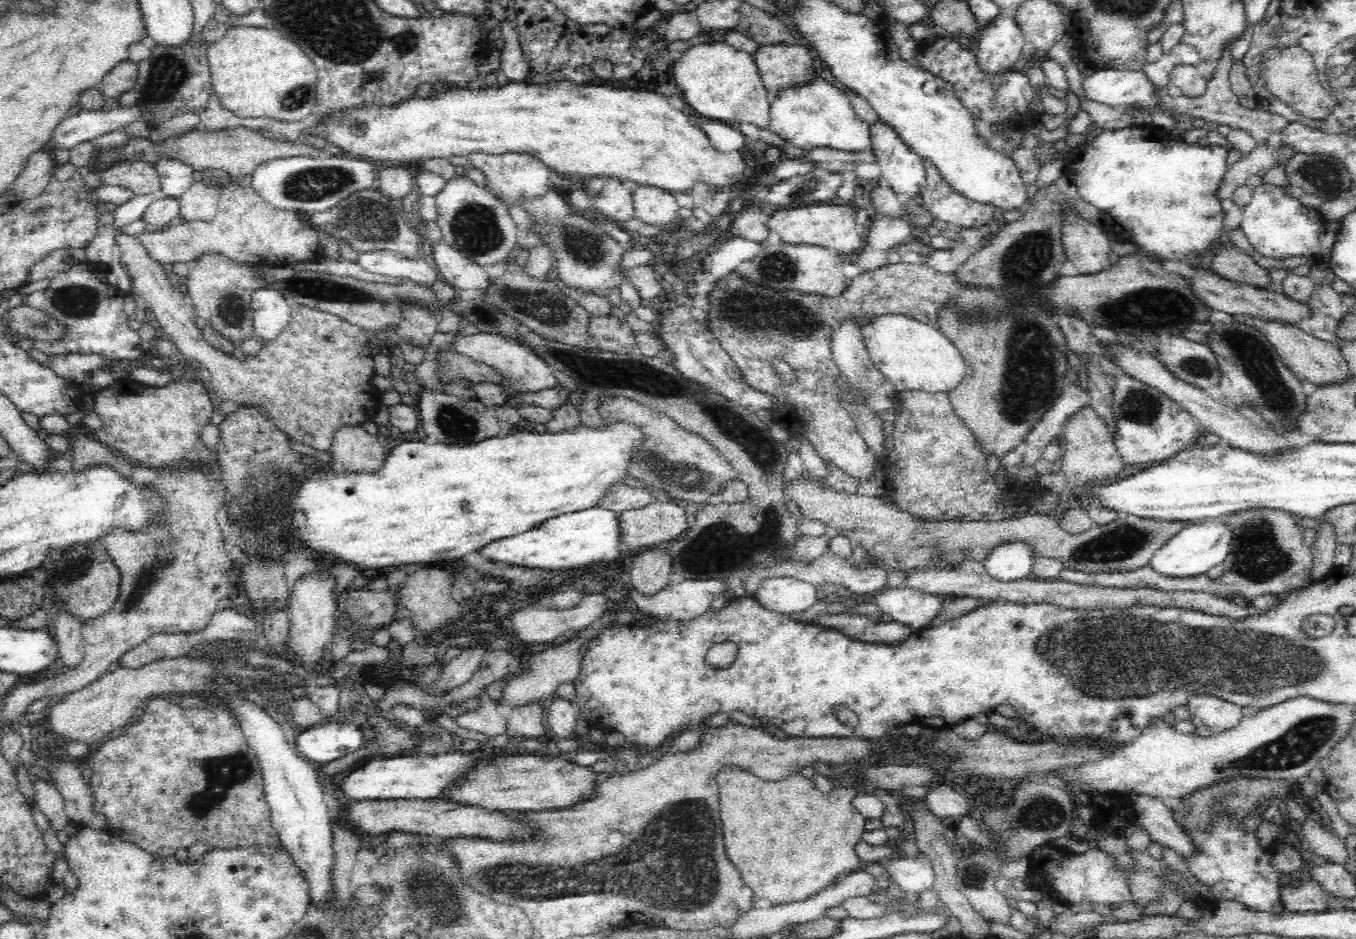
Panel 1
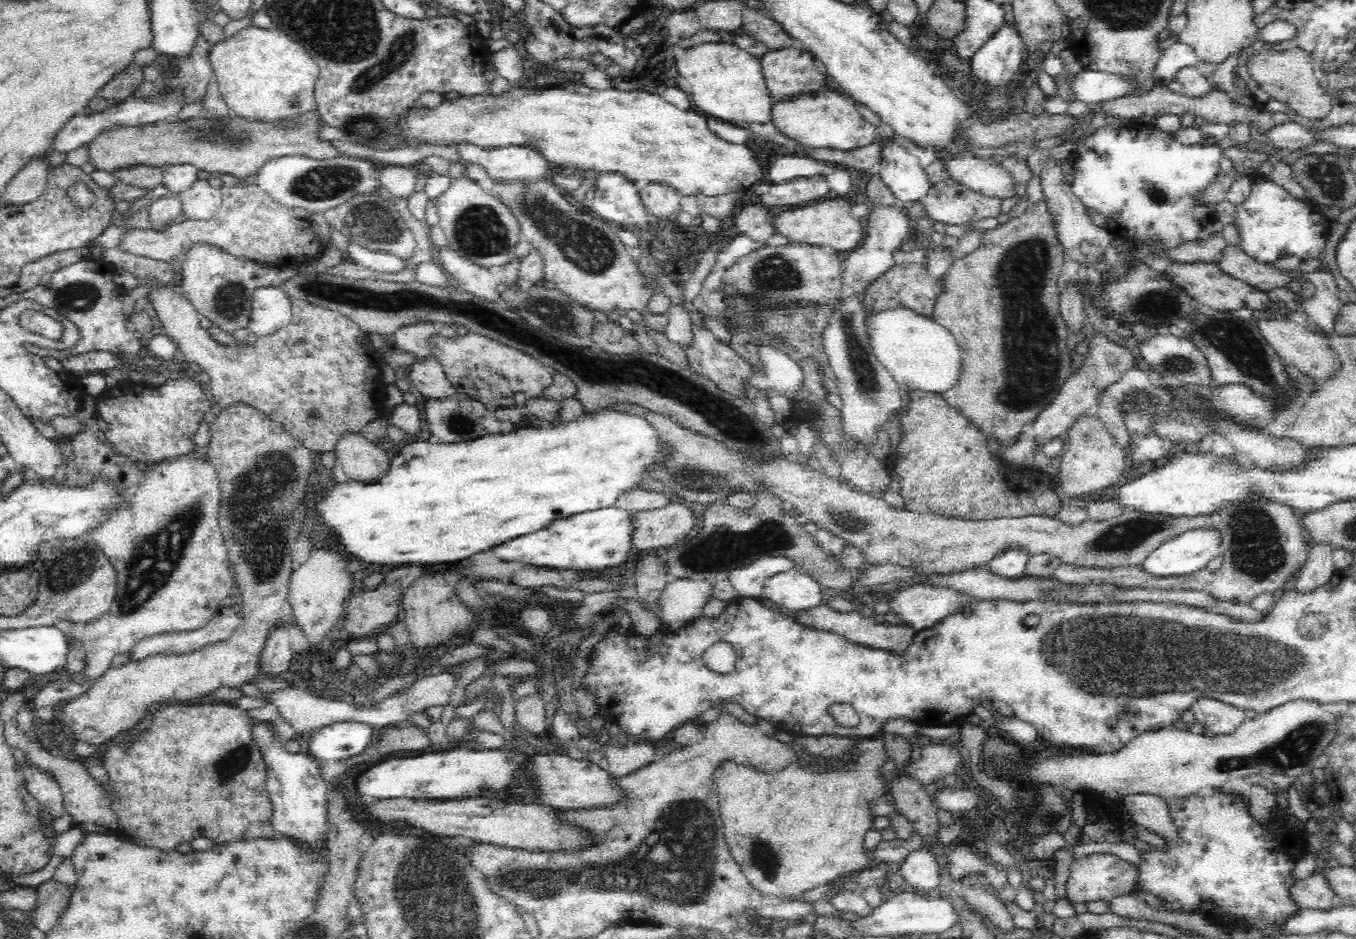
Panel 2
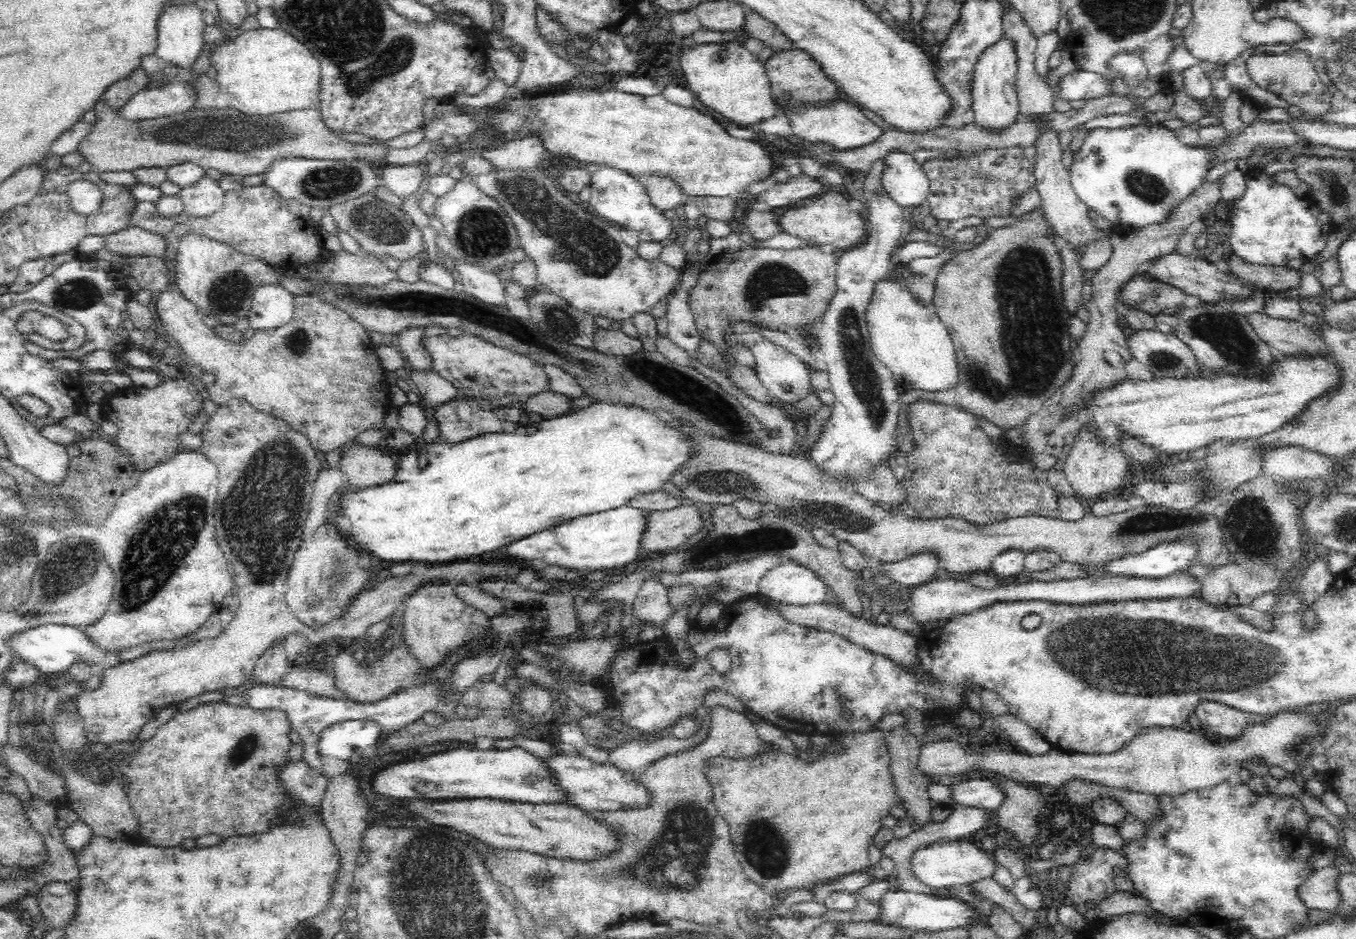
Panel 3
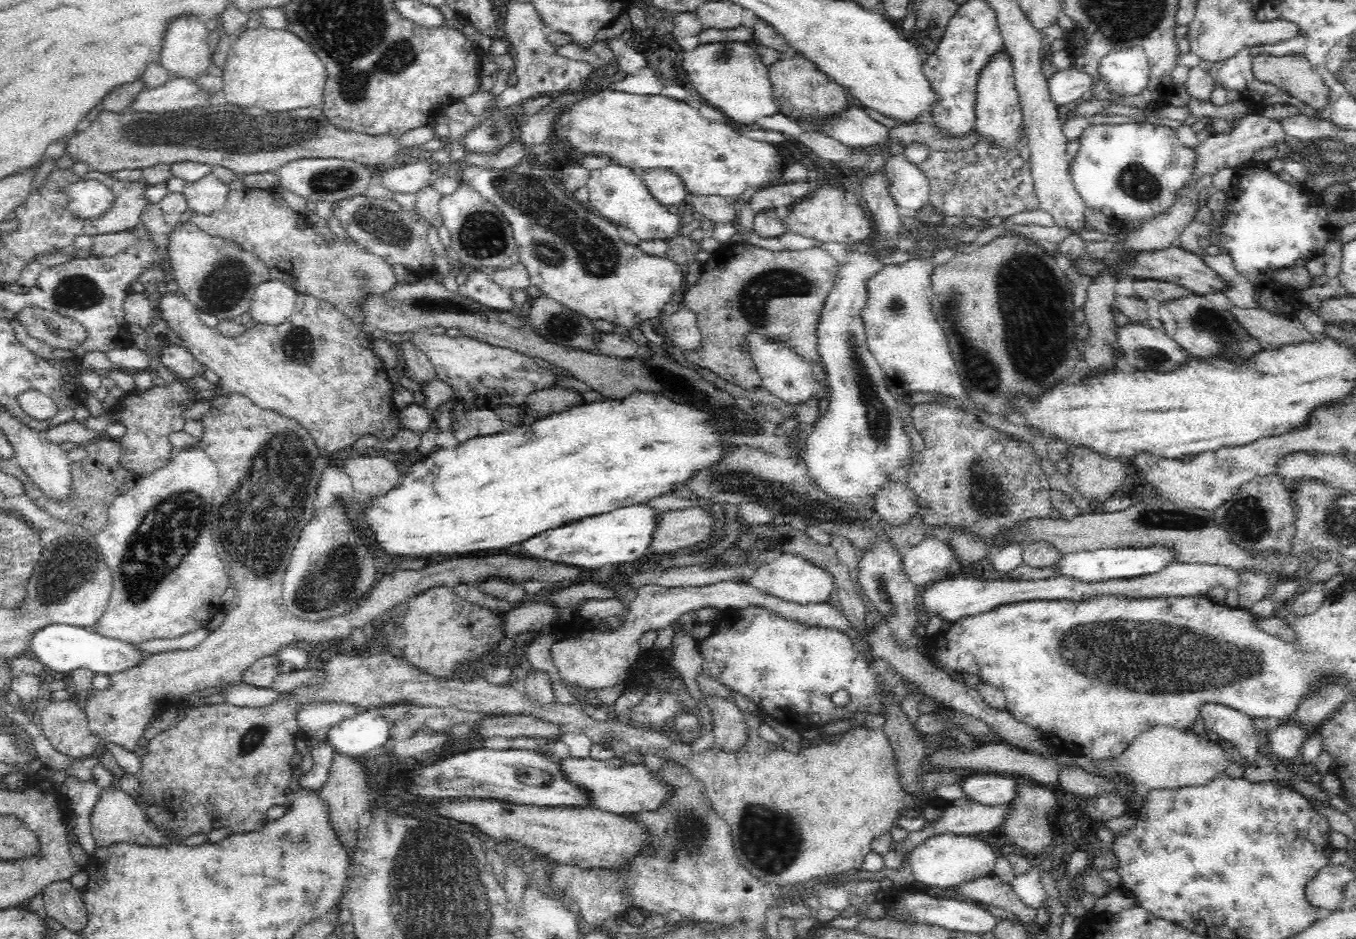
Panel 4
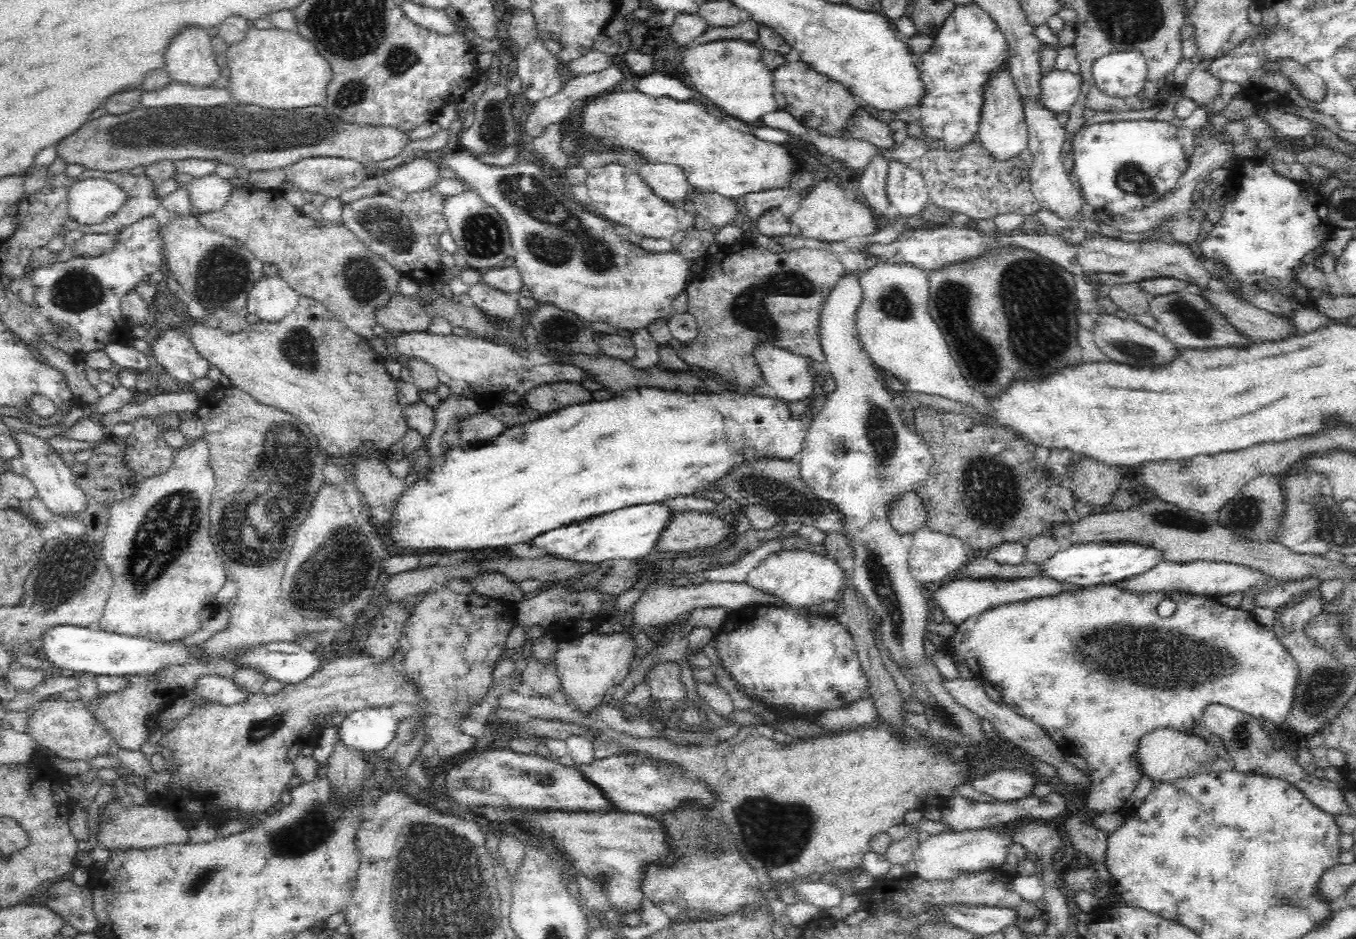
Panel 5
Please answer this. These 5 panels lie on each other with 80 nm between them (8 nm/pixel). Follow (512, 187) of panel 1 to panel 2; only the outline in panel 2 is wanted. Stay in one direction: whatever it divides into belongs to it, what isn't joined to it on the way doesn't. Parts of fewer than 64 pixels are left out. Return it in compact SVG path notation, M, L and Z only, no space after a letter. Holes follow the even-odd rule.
M454 142L451 146L465 164L482 165L492 179L535 181L546 174L546 158L530 146L510 144L504 148L484 149L468 142Z

